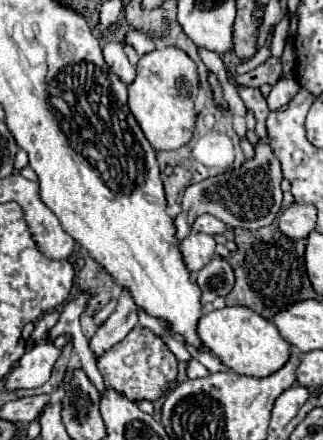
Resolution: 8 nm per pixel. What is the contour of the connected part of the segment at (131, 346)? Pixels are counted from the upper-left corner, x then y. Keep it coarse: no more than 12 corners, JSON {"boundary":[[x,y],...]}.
{"boundary":[[135,327],[99,355],[105,385],[157,401],[177,377],[159,335]]}

